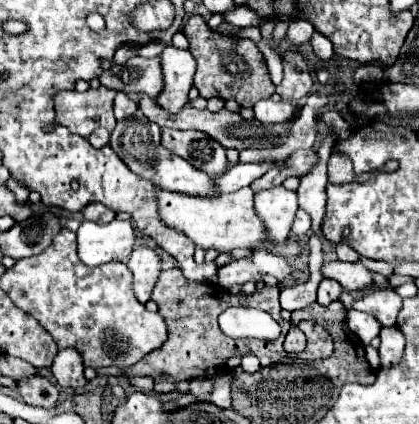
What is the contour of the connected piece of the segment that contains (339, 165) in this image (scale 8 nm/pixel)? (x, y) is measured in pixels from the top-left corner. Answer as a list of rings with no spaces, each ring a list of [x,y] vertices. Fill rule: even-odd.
[[[333,147],[331,151],[331,161],[329,161],[329,181],[331,183],[349,183],[357,181],[357,175],[353,173],[353,165],[347,157],[339,155]]]

